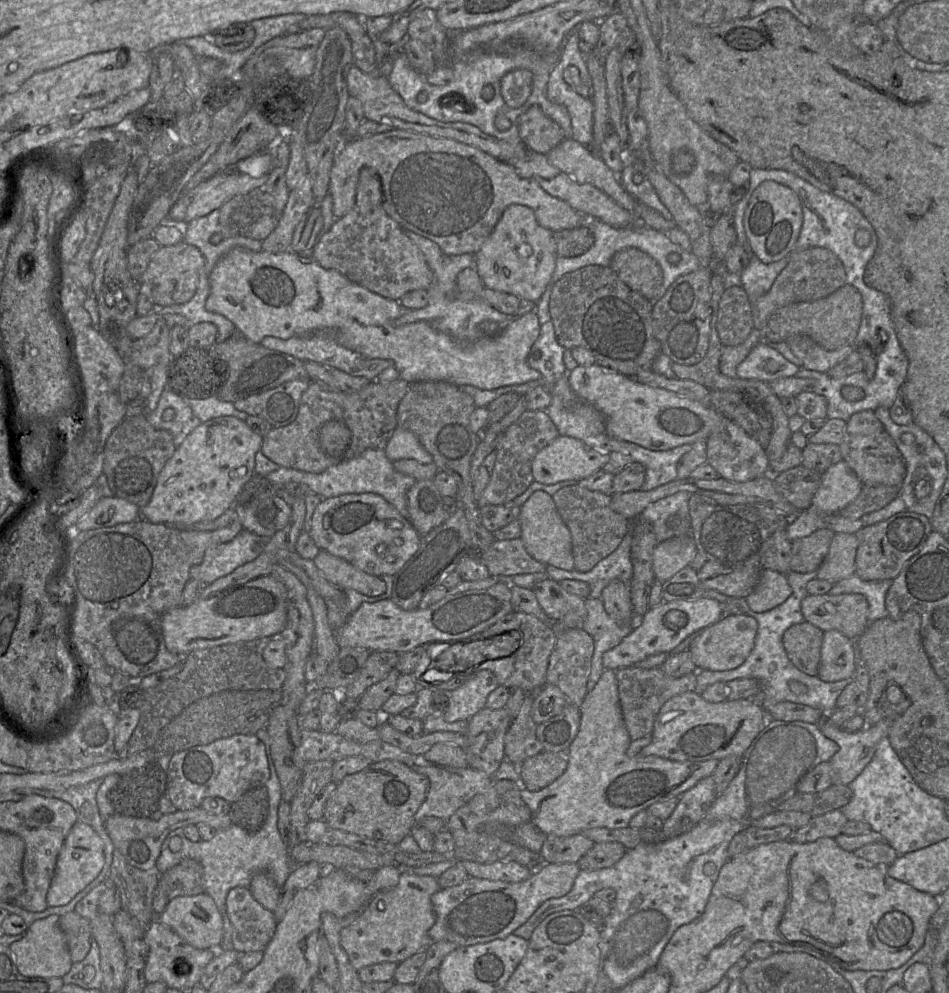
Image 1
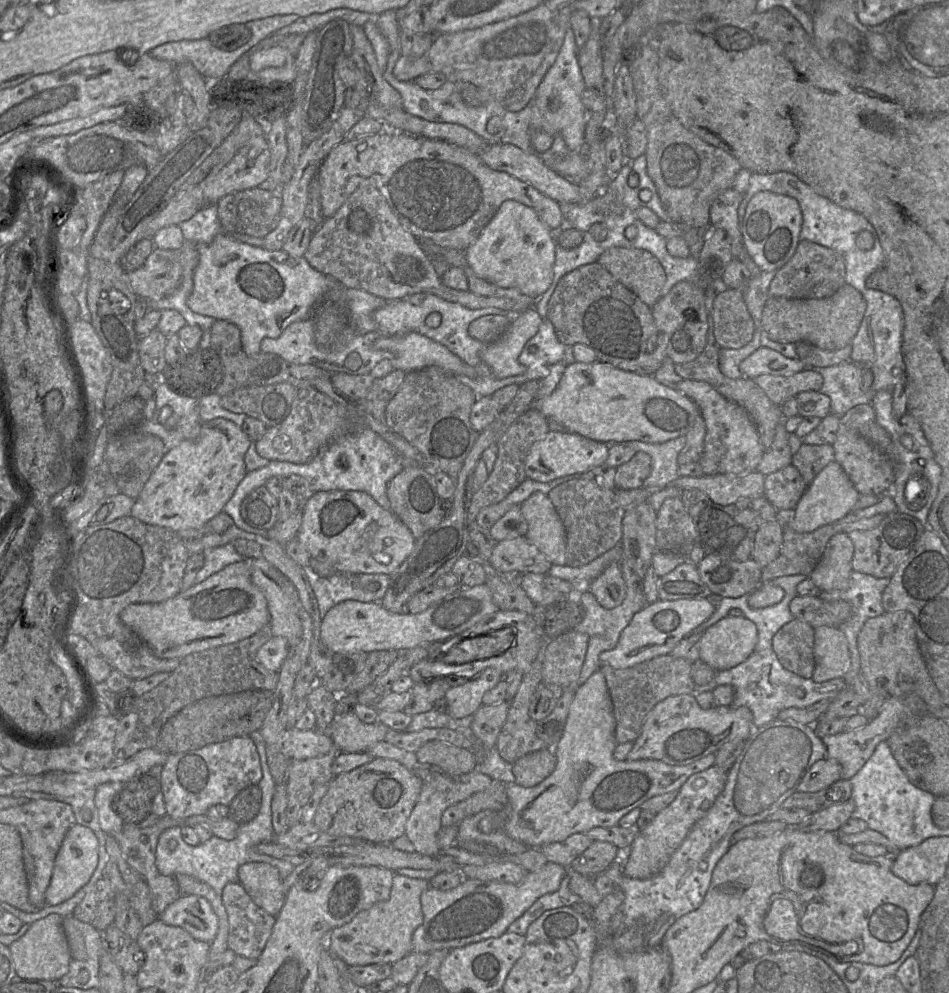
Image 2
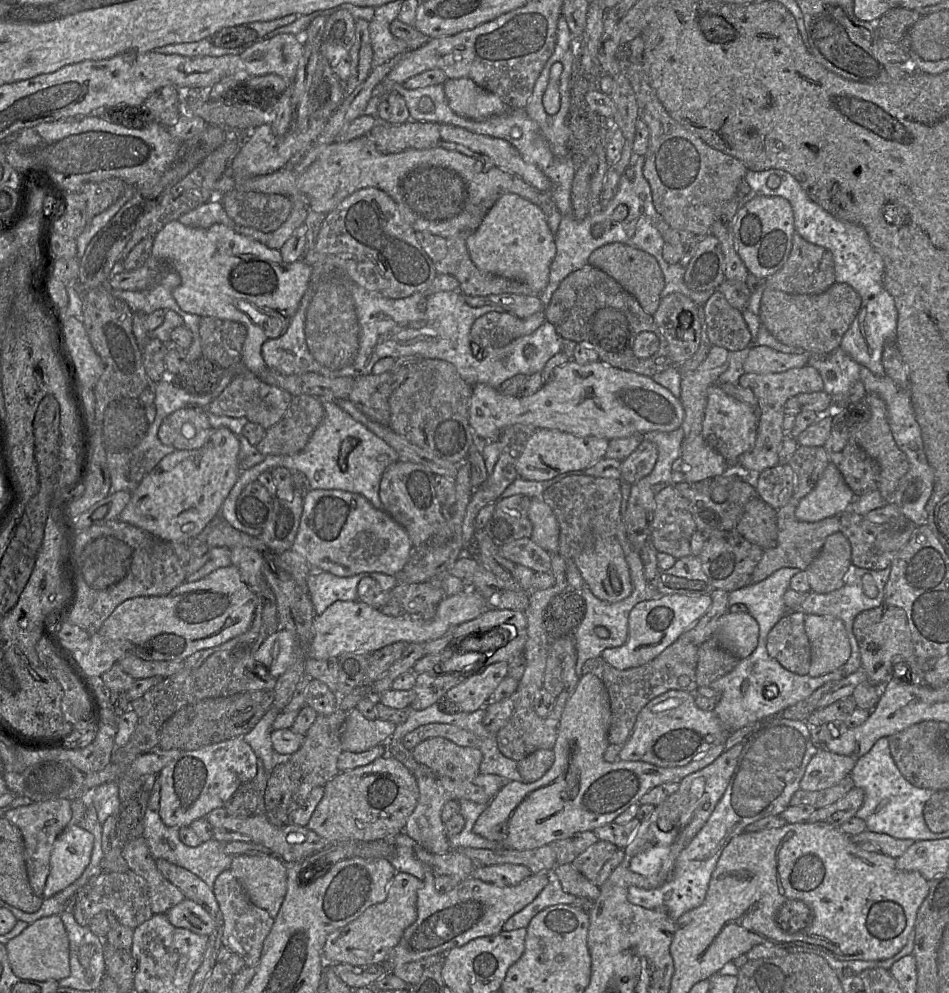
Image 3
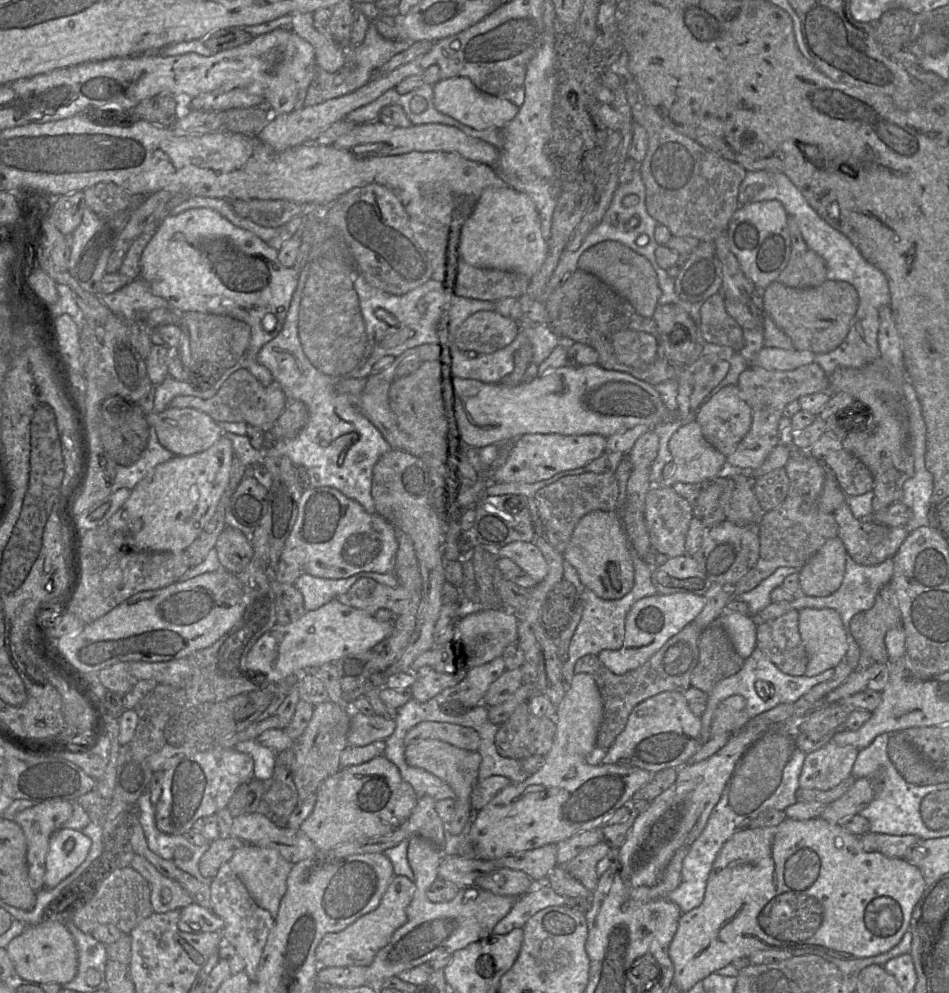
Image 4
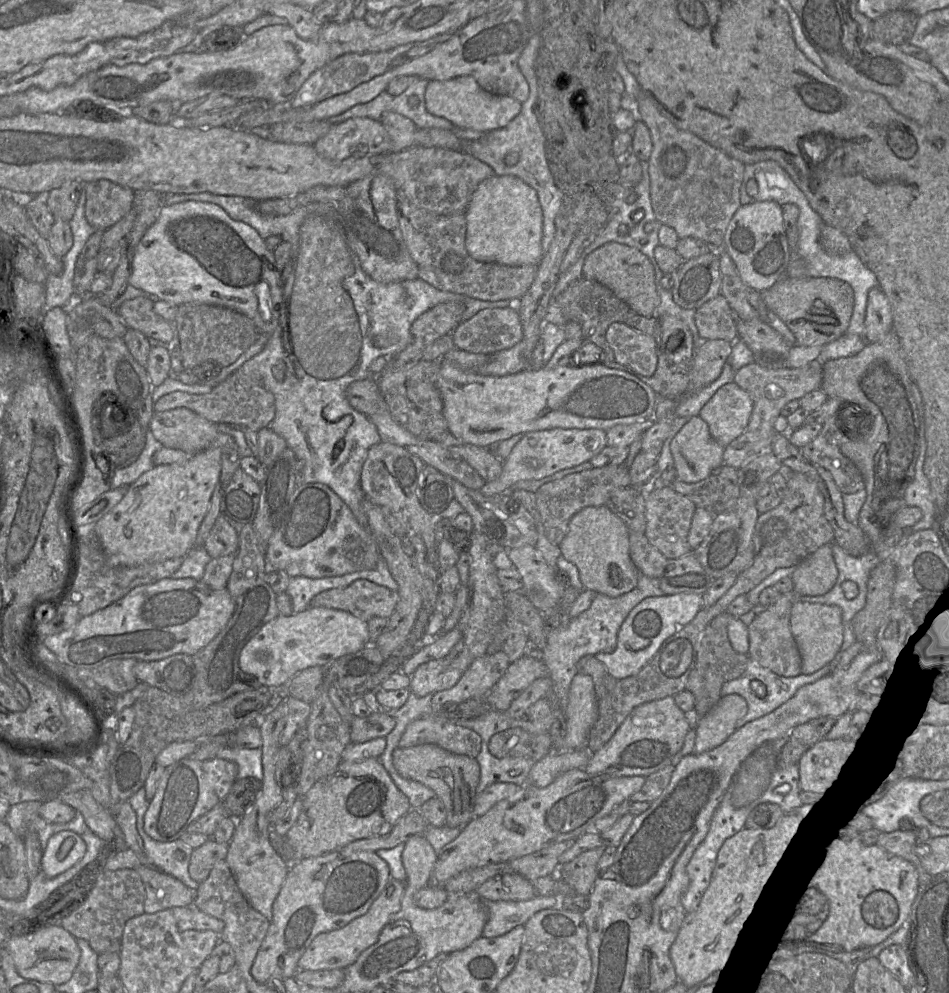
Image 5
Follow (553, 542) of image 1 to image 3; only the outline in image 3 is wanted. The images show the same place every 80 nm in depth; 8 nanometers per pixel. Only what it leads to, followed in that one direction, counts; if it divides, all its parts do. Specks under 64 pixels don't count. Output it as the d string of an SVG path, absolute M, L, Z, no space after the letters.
M540 497L531 498L528 517L533 526L530 539L548 553L557 554L560 529L550 506Z

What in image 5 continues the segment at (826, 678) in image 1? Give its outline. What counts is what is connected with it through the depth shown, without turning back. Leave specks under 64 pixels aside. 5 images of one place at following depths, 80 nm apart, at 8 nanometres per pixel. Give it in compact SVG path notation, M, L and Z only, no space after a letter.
M794 602L791 611L791 631L802 656L802 674L812 674L828 663L841 650L844 639L842 611L838 606Z

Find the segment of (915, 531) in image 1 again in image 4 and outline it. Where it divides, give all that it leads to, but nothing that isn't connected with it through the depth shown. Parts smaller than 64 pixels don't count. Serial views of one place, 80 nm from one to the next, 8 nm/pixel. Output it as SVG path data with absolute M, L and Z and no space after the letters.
M844 502L833 515L838 524L838 537L843 542L847 554L862 566L876 566L893 558L910 532L906 526L888 527L873 520L858 520L853 516L847 502Z

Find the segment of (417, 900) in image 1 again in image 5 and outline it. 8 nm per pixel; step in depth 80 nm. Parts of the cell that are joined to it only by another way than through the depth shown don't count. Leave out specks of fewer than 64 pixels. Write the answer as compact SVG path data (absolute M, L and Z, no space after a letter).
M390 878L381 894L374 900L365 914L353 919L340 929L318 934L299 959L298 970L345 969L353 964L365 949L377 942L383 927L401 909L405 887L405 882Z

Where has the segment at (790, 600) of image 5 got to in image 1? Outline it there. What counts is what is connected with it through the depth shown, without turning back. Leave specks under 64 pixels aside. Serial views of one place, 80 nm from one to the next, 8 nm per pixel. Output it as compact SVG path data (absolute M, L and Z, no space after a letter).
M809 622L792 625L783 634L787 657L801 672L817 676L824 632Z

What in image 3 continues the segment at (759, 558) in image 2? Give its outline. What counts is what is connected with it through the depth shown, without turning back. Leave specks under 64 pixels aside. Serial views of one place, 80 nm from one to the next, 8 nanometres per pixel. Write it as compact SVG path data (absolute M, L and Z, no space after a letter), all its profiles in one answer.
M759 497L752 499L745 506L737 531L762 550L775 547L778 539L777 510Z

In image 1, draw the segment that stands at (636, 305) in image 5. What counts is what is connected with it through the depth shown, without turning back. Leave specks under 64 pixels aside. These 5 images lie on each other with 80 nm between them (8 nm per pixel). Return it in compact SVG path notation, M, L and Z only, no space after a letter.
M637 248L616 252L609 267L628 287L647 300L653 298L663 281L663 271L657 261Z

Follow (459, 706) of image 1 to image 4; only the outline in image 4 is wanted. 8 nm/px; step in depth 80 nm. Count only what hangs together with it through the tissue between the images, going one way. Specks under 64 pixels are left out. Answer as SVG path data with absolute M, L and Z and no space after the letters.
M503 657L472 668L456 686L447 688L435 696L441 705L460 702L467 709L483 704L484 697L491 686L506 671Z

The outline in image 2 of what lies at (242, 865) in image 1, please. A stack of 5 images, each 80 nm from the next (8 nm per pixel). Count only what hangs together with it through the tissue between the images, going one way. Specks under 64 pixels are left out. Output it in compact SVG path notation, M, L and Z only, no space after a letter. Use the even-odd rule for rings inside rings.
M259 730L251 733L250 737L256 745L262 770L262 778L257 784L262 792L261 807L257 816L250 822L240 824L234 839L225 840L213 835L209 840L201 842L197 846L191 846L183 840L181 827L174 826L168 828L160 835L155 852L156 867L162 875L173 877L177 874L186 874L193 876L210 885L216 894L221 896L223 888L227 883L238 882L238 868L242 864L249 862L268 863L278 869L283 879L292 872L294 865L288 861L261 854L257 850L258 844L273 842L275 837L272 827L271 801L276 784L267 764L265 742ZM171 840L176 840L178 842L177 848L172 851L168 848L168 843Z

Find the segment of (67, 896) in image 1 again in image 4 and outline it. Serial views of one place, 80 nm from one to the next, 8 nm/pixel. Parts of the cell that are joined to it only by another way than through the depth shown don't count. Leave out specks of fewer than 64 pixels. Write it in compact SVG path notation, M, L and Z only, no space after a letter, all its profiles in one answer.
M58 829L49 841L45 888L55 887L69 876L85 860L91 843L91 839L80 830Z

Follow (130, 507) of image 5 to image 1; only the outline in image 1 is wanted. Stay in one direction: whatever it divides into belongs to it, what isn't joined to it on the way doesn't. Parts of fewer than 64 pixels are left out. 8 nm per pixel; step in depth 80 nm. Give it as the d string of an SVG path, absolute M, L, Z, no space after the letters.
M236 417L201 422L164 464L151 499L140 508L140 516L153 524L166 525L192 525L218 518L235 505L242 487L255 474L255 455L262 439Z

